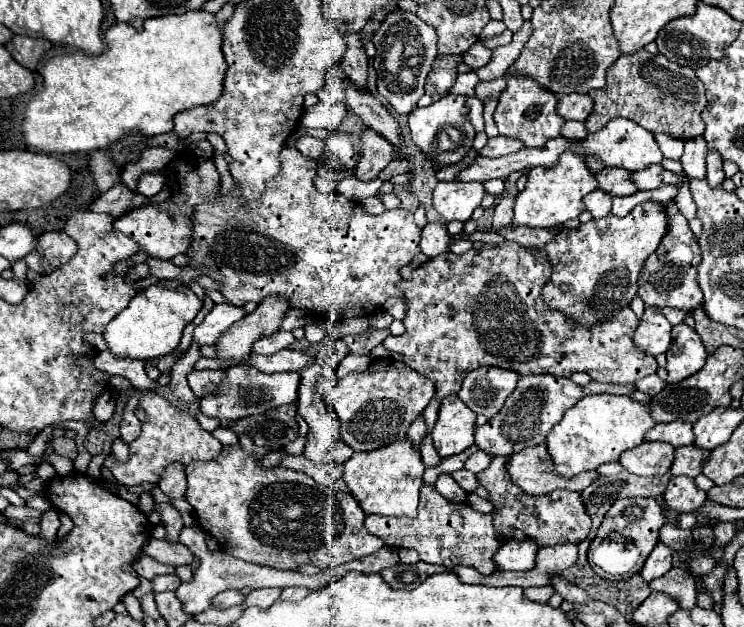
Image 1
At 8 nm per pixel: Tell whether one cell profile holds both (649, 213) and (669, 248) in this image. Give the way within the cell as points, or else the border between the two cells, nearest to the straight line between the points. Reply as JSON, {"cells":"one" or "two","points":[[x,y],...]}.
{"cells":"two","points":[[637,295],[640,272],[648,256],[658,249],[662,238],[667,234],[669,228],[665,203]]}

